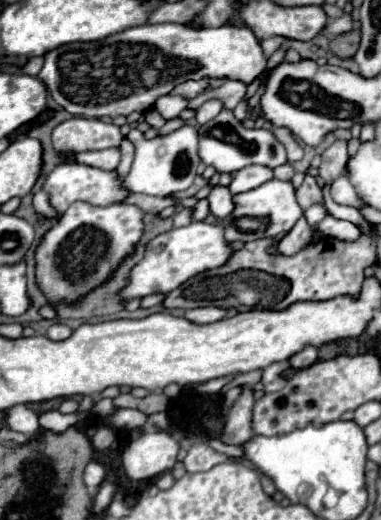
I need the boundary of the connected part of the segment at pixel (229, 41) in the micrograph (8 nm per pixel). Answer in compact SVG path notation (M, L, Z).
M144 24L98 42L60 46L46 54L44 60L38 78L64 110L84 118L114 118L120 114L128 116L130 112L146 112L160 96L188 78L226 76L250 84L266 70L266 56L252 30L232 24L202 30L182 24Z

